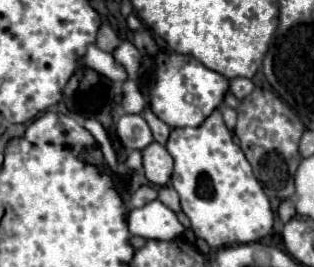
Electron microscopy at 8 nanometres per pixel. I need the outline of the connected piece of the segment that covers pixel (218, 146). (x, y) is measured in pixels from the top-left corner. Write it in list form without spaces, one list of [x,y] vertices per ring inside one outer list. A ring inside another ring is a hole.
[[[220,109],[200,127],[172,129],[166,149],[174,159],[170,183],[180,195],[182,211],[190,219],[196,237],[214,249],[222,249],[238,243],[254,243],[272,234],[274,211],[270,199],[264,195],[264,189],[252,173],[252,165],[226,127]]]

